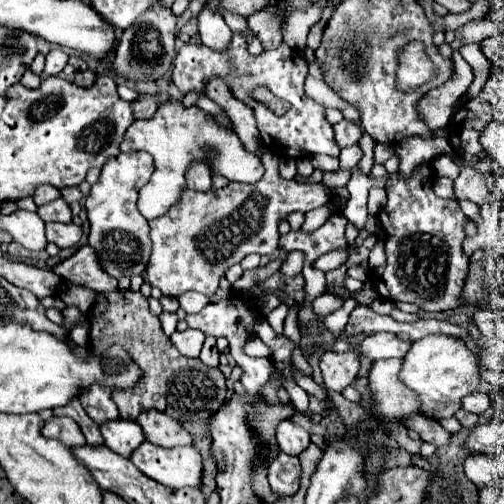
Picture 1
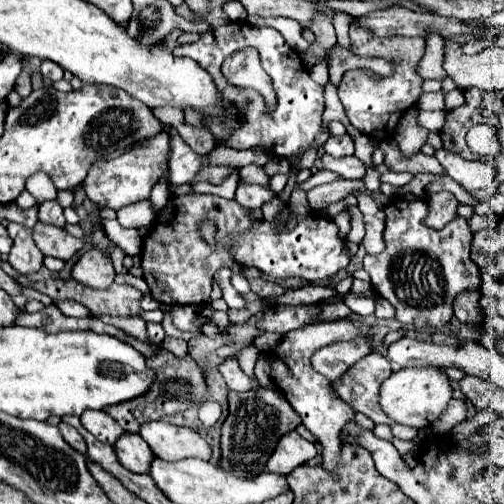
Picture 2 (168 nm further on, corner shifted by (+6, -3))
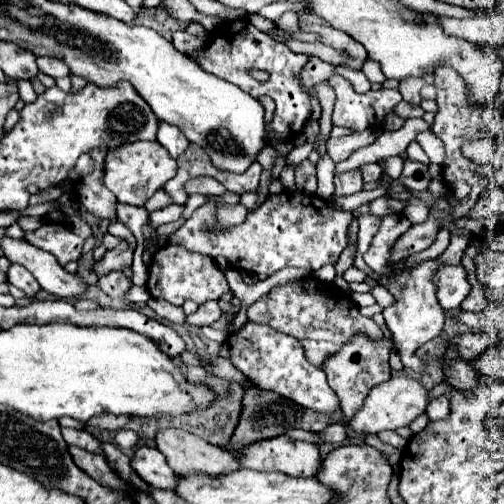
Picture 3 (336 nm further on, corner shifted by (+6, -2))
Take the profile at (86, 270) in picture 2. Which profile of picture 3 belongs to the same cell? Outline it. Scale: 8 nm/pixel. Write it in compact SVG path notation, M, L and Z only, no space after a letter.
M121 240L121 244L113 250L107 250L103 260L95 264L95 272L99 276L113 272L113 270L121 270L123 266L129 266L133 262L133 248L129 246L127 240Z

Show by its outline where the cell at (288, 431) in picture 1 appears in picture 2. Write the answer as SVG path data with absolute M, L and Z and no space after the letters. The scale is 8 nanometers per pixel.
M289 431L285 437L281 437L279 445L275 447L273 455L267 461L267 469L273 473L291 473L295 467L307 463L317 455L315 445L307 439L303 439L297 431Z

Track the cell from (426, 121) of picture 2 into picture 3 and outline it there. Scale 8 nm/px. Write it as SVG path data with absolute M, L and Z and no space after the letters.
M409 118L401 130L383 132L375 140L375 144L353 152L349 160L345 160L343 164L337 164L337 172L347 172L347 170L353 170L353 168L359 168L361 164L377 162L381 158L401 156L407 150L409 142L413 142L415 136L423 130L431 130L431 126L427 122L423 122L423 118Z

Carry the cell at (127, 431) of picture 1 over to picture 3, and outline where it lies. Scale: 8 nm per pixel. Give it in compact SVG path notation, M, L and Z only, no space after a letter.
M147 446L137 448L131 466L153 488L163 488L163 490L177 488L179 476L169 468L165 456L157 448L147 448Z

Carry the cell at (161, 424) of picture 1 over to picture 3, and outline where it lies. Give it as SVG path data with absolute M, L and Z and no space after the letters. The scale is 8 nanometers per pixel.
M161 430L155 442L159 452L165 454L169 466L179 476L221 476L239 468L239 462L233 454L185 430Z

